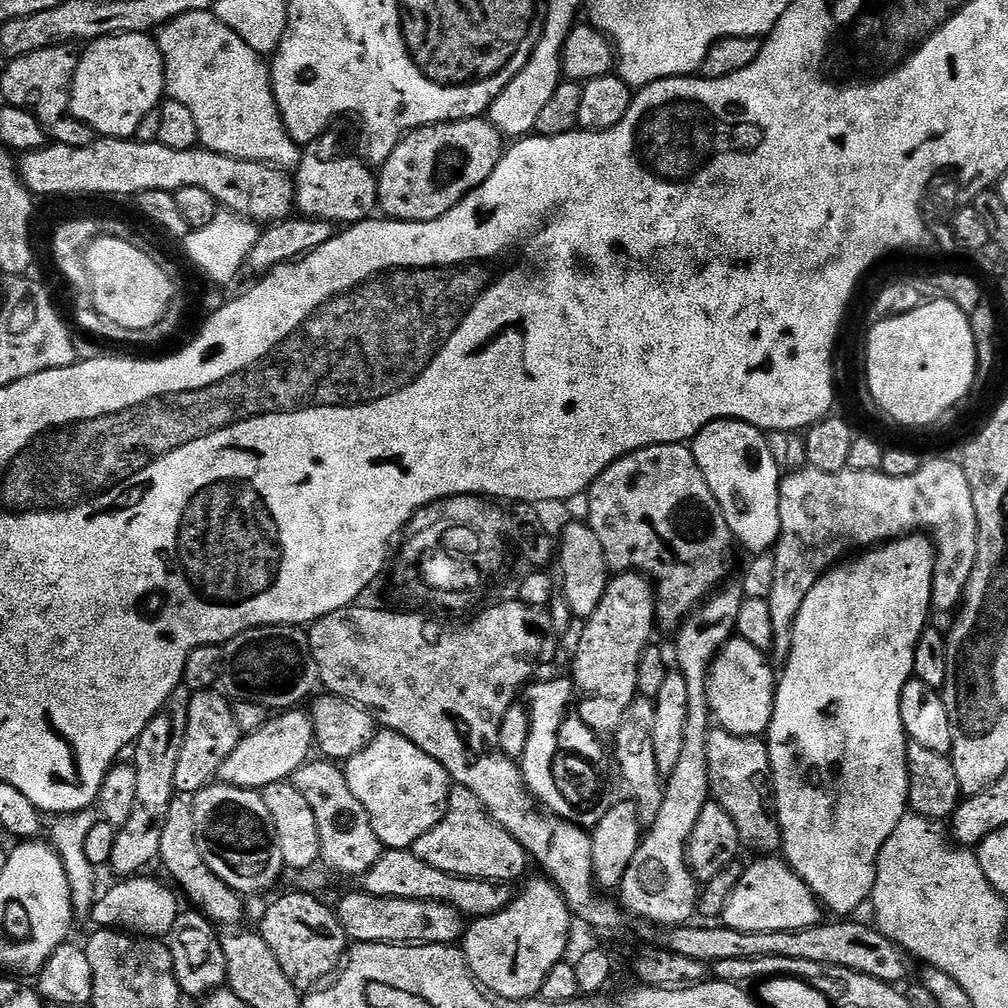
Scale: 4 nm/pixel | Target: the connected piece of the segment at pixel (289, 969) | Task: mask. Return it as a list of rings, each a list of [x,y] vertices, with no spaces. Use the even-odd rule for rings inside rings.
[[[291,891],[278,897],[265,910],[258,931],[266,946],[274,950],[274,958],[278,958],[278,966],[282,966],[286,978],[298,989],[312,990],[319,985],[316,984],[319,980],[327,981],[341,967],[350,941],[331,907],[316,900],[320,898],[315,895]]]

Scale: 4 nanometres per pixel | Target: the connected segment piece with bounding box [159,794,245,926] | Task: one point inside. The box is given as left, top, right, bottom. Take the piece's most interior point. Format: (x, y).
(179, 853)

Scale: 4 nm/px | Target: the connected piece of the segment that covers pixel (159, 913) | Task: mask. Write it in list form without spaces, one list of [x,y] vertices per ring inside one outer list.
[[[132,878],[127,882],[116,882],[108,893],[101,895],[92,908],[90,917],[91,923],[96,923],[95,927],[100,930],[123,930],[125,933],[141,938],[168,938],[171,937],[176,928],[176,918],[181,915],[182,908],[176,905],[175,891],[168,890],[167,883],[159,884],[156,880],[144,880],[148,878]]]

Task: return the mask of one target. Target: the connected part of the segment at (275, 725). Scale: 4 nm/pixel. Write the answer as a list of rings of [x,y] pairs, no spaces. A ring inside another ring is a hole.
[[[284,710],[273,715],[258,730],[241,739],[240,745],[220,767],[219,779],[238,788],[262,790],[271,784],[291,781],[293,774],[307,764],[314,752],[312,717],[304,710]]]

